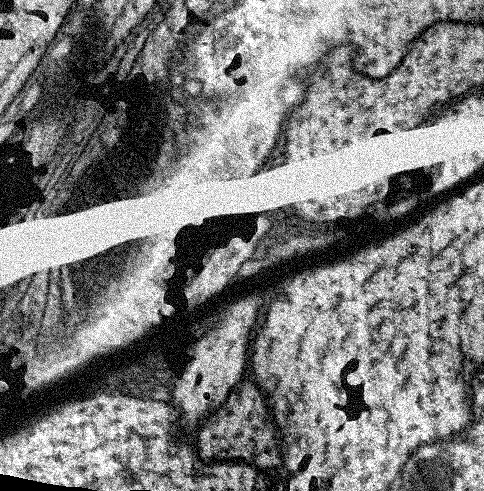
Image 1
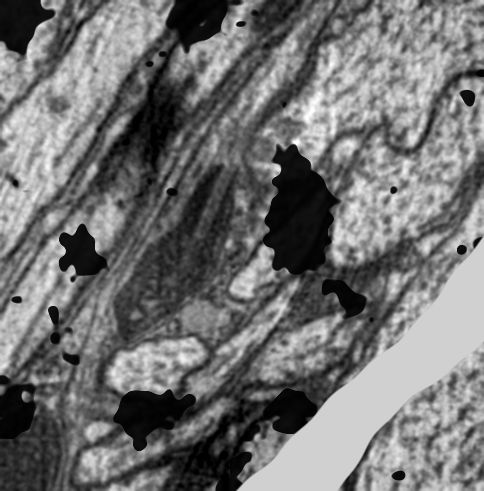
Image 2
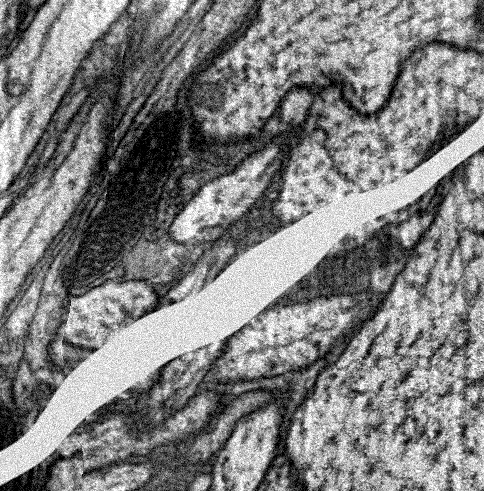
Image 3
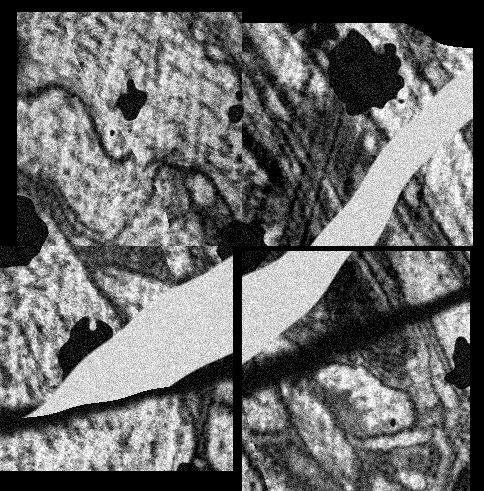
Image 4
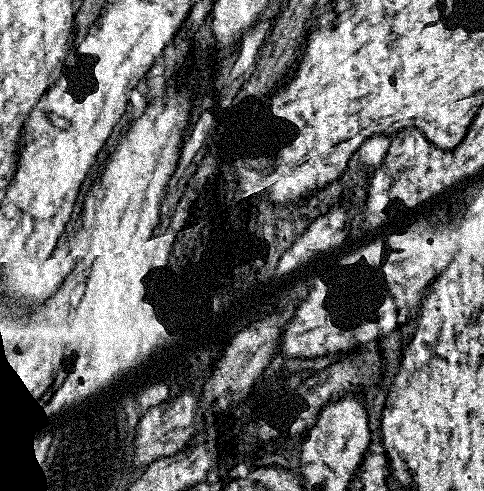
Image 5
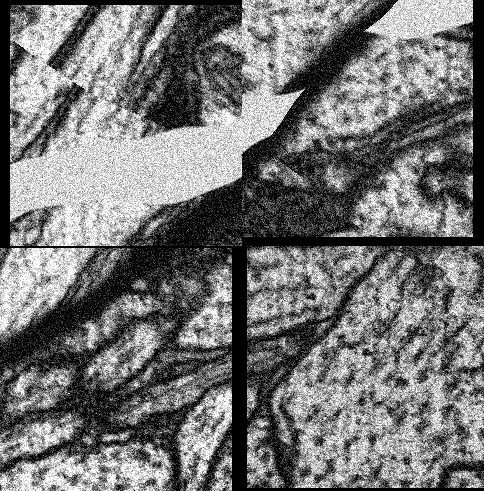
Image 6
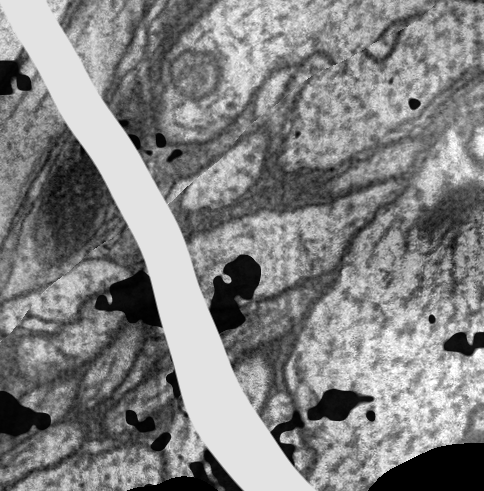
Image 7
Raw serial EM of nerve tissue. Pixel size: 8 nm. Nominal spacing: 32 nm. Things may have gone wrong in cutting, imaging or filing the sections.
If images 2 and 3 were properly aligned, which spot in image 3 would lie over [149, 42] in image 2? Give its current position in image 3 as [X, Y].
[104, 25]

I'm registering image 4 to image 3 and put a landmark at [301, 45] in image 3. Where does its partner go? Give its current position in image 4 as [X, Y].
[194, 126]

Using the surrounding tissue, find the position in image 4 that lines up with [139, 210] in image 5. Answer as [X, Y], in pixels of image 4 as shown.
[422, 295]

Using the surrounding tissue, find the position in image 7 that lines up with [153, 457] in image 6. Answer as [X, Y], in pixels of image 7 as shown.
[148, 458]

